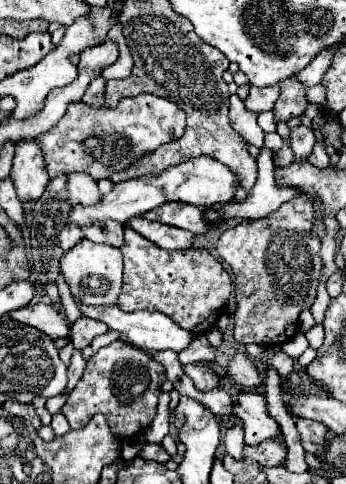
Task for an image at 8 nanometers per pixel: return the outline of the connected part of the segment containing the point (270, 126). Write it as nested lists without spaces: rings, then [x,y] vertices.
[[[265,111],[258,114],[258,125],[262,128],[265,133],[276,132],[277,124],[274,120],[273,111]]]

